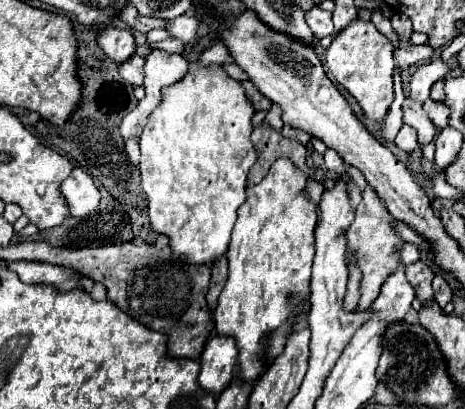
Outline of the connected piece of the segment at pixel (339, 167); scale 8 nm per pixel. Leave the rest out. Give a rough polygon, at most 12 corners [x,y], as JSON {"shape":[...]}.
{"shape":[[327,149],[323,159],[328,170],[346,171],[336,151]]}

